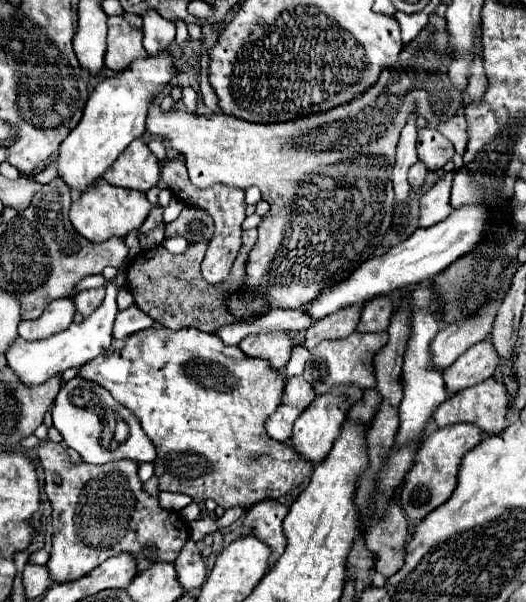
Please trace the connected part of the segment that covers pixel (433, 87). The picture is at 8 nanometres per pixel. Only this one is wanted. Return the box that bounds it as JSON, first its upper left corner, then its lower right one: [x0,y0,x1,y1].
[147,25,467,323]

